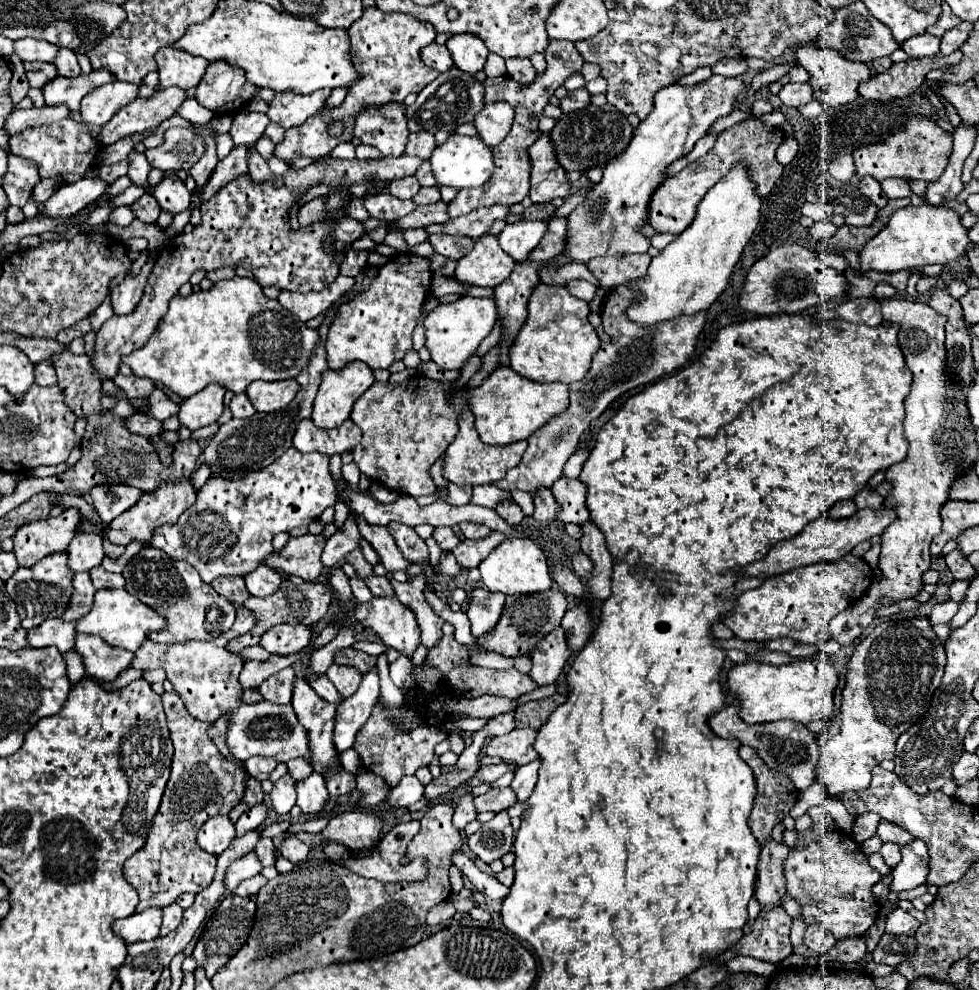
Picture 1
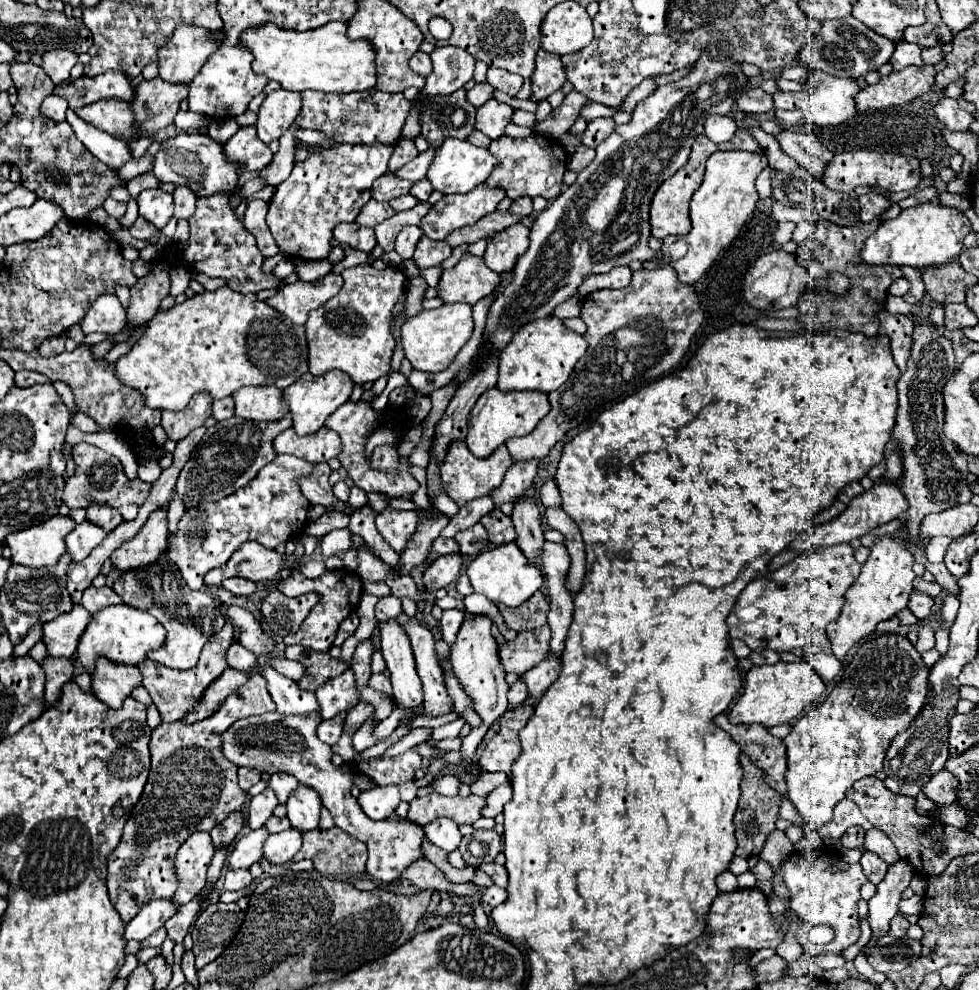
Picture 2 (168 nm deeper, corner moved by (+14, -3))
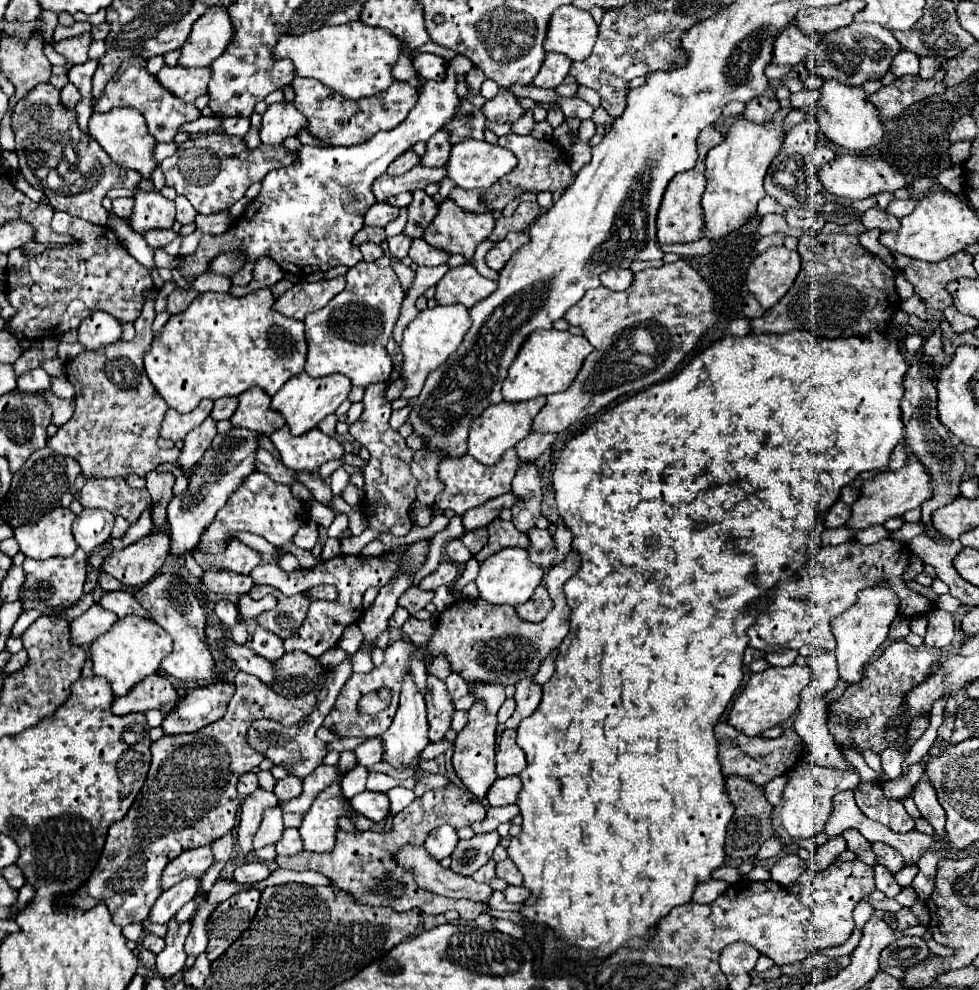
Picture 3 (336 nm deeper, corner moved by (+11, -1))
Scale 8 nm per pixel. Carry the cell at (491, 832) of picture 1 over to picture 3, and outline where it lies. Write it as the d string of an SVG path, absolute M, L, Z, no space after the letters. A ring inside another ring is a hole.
M498 832L474 836L470 840L460 840L456 844L456 850L450 854L450 870L460 876L472 876L480 866L484 866L492 858L492 852L498 846L498 842Z

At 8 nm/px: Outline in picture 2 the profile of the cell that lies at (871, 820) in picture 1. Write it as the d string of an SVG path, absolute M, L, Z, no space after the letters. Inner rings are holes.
M853 826L841 836L841 844L845 848L859 848L859 850L863 850L863 836L865 836L865 830L859 828L859 826Z

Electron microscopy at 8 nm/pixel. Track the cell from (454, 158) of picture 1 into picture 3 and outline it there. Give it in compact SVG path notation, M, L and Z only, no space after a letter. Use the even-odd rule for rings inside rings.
M462 140L452 146L448 178L460 188L490 188L516 168L516 156L498 144Z

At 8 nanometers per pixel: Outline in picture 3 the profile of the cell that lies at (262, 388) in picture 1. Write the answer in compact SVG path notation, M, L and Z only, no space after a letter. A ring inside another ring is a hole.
M250 388L248 392L242 392L238 400L240 404L230 418L234 426L262 432L266 436L284 426L284 418L270 408L270 396L266 392L260 392L260 388Z

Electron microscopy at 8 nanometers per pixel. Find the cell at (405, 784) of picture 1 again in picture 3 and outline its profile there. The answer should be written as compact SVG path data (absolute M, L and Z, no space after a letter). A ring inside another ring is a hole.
M360 792L356 794L352 800L352 810L372 822L380 822L386 818L388 814L388 808L390 808L390 802L388 802L388 796L386 794L380 794L380 792Z

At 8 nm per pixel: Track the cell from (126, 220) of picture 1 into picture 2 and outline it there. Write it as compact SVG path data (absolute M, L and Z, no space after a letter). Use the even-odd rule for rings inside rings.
M107 198L105 204L103 204L103 208L105 208L105 212L107 212L109 216L113 216L115 220L119 220L119 218L123 218L127 206L125 206L123 202L117 202L117 200L113 200L113 198Z

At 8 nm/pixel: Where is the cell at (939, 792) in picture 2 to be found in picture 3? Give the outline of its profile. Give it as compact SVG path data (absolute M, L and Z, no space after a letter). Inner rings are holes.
M920 780L914 786L912 798L914 798L914 804L920 810L922 818L926 818L932 824L934 832L938 836L946 836L946 830L944 830L946 812L944 812L944 808L940 808L940 804L936 800L936 790L932 788L932 784L928 784L928 780Z

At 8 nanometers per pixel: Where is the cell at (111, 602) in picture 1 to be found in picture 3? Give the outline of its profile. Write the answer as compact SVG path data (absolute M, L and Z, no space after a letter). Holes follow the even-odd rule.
M126 616L118 620L112 632L106 632L104 636L100 636L100 640L94 640L90 652L94 662L94 674L104 676L110 682L114 696L126 696L140 680L160 670L162 658L172 652L172 638L152 620Z

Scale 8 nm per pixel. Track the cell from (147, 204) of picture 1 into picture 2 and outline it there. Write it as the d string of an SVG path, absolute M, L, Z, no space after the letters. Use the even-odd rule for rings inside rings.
M137 218L135 222L133 222L133 226L129 228L129 232L131 232L131 236L133 238L139 238L139 240L149 240L155 232L157 232L157 228L151 224L151 222L147 222L145 218Z

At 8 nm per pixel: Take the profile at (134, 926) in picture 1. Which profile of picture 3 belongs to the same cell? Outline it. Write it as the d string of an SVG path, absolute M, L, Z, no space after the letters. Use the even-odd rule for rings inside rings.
M188 876L180 884L174 884L170 890L160 894L160 900L156 900L152 906L150 920L156 924L168 924L168 920L172 920L176 912L196 896L198 888L200 880L196 876Z

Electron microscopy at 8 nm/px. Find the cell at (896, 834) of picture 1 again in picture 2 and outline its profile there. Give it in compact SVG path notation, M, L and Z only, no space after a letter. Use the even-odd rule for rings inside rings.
M871 828L869 832L865 832L865 850L881 856L887 864L893 864L899 860L897 848L893 846L893 842L889 840L889 836L885 836L881 830Z

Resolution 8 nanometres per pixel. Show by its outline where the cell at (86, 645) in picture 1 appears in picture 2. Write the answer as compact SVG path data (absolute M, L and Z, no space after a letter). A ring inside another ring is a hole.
M99 656L91 670L91 692L111 708L121 706L123 698L131 696L131 690L141 684L141 672L129 664L117 664Z

